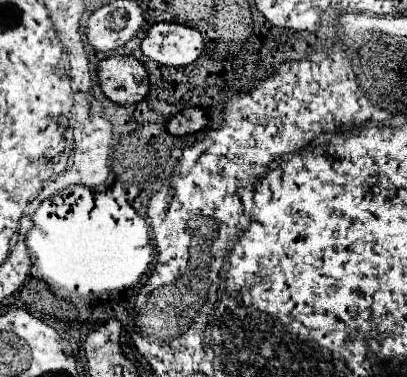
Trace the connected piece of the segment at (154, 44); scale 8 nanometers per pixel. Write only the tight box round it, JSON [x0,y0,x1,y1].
[140,22,204,66]

